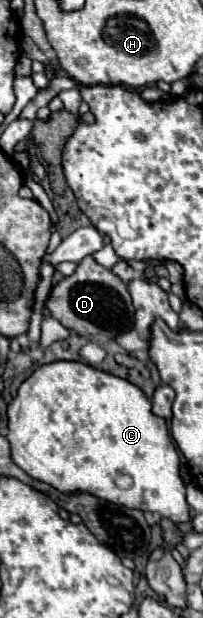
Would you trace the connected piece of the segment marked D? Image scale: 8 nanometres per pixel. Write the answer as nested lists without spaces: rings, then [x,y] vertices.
[[[92,255],[82,259],[70,277],[60,279],[52,287],[46,299],[46,309],[52,317],[58,317],[64,327],[74,329],[78,335],[88,333],[114,339],[116,335],[130,331],[134,325],[134,307],[126,283],[122,283],[110,269],[96,263]]]

